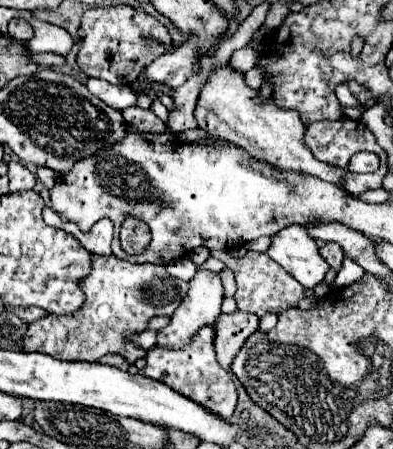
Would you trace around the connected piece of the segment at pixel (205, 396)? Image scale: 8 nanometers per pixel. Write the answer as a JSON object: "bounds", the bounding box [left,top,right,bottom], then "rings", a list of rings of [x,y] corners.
{"bounds":[139,326,238,420],"rings":[[[203,326],[195,334],[195,340],[187,344],[187,348],[173,350],[173,348],[159,348],[159,344],[155,344],[151,350],[147,350],[147,356],[145,356],[147,364],[145,368],[139,370],[139,374],[167,384],[181,396],[187,396],[189,400],[203,404],[209,412],[215,412],[217,416],[223,416],[223,420],[229,420],[237,406],[238,395],[229,372],[221,368],[221,364],[217,362],[217,356],[213,350],[213,336],[215,336],[213,328]]]}

